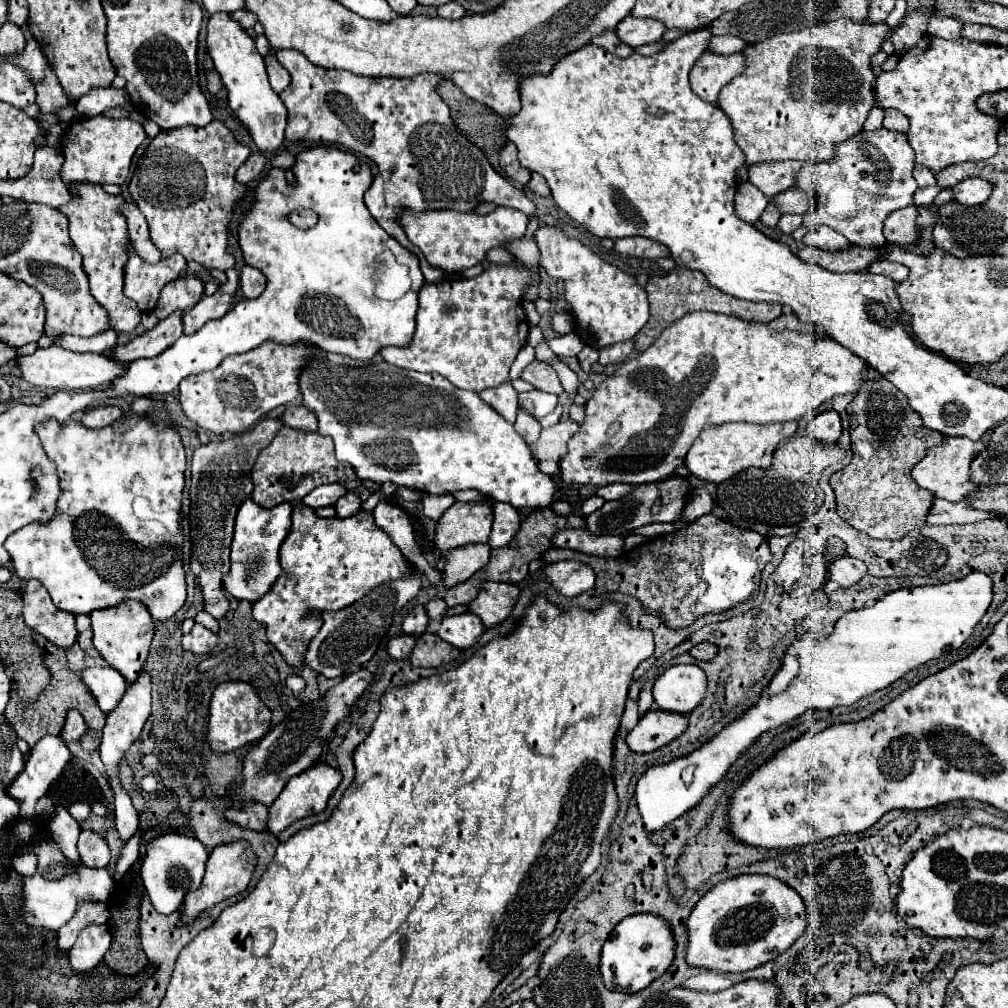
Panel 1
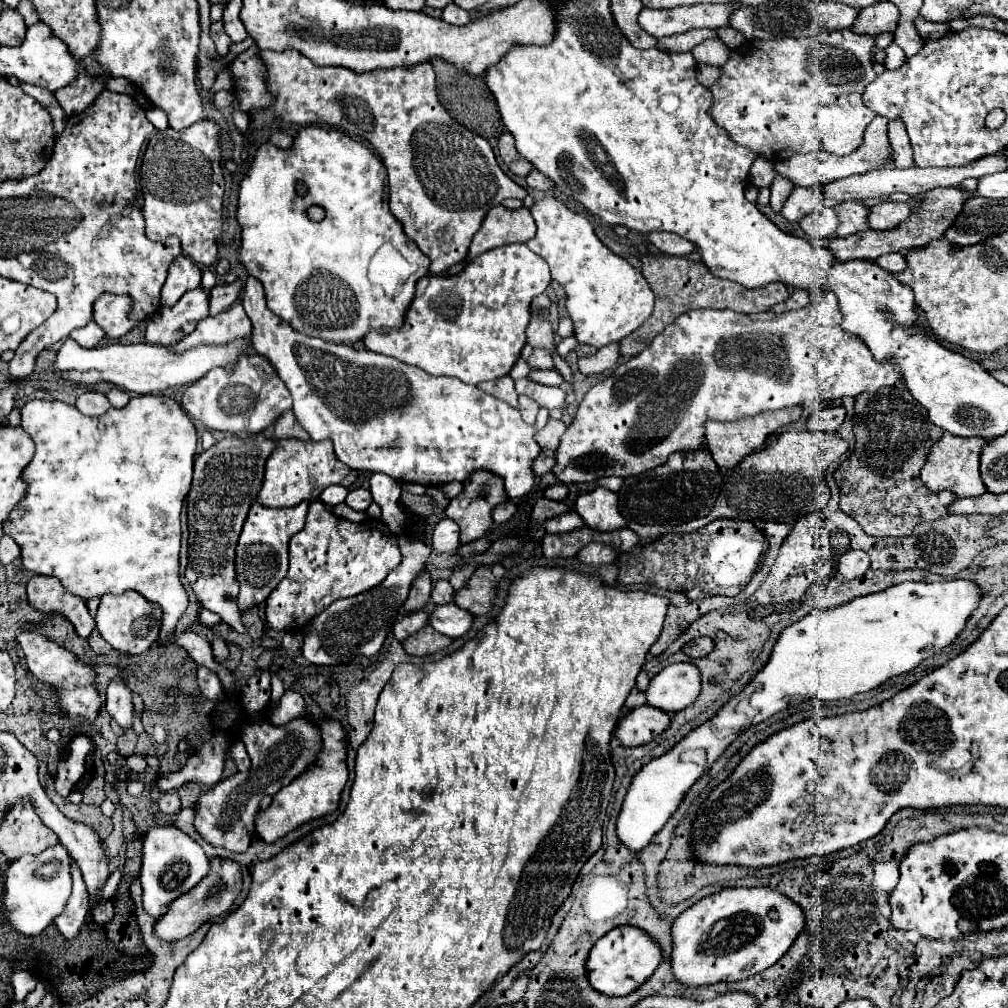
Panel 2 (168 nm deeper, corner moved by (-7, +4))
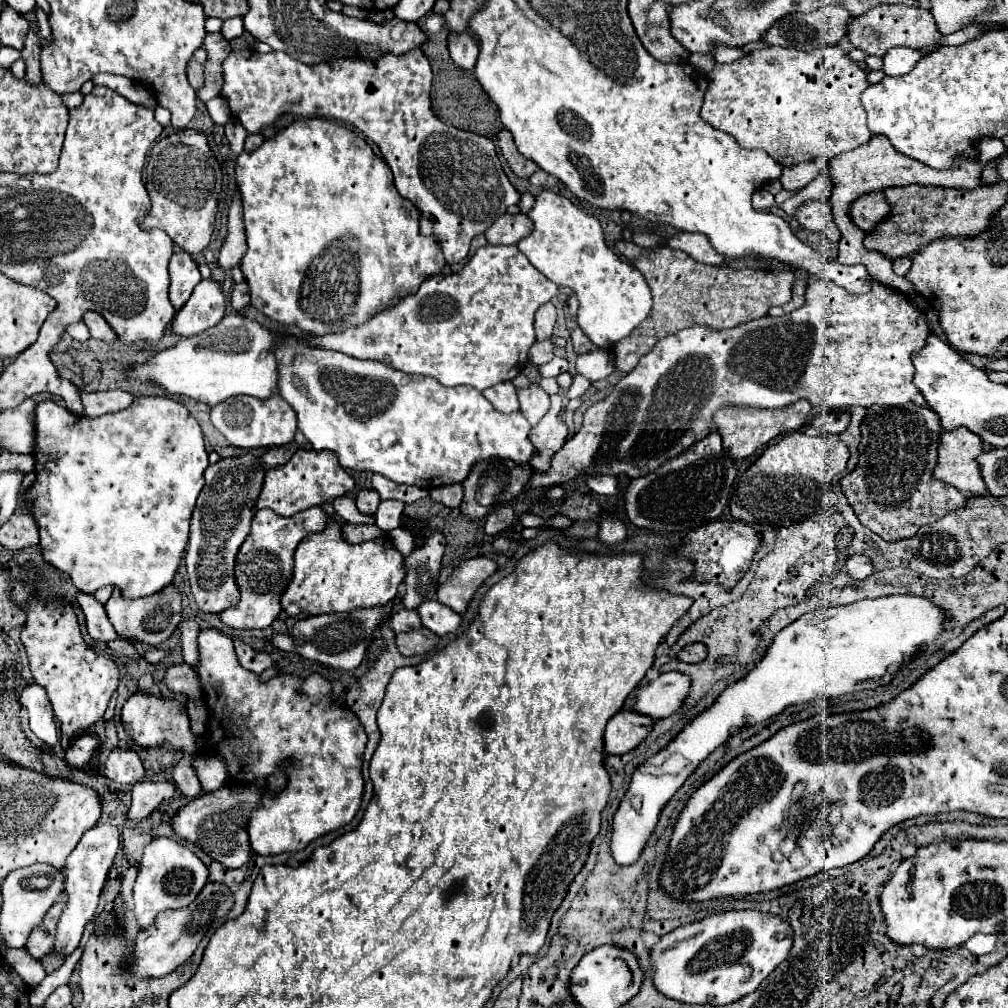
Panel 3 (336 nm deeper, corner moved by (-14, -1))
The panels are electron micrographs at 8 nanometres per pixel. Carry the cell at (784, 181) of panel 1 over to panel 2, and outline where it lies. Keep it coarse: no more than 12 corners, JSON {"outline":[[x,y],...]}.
{"outline":[[875,117],[859,149],[775,163],[795,187],[817,187],[881,169],[891,159],[885,117]]}

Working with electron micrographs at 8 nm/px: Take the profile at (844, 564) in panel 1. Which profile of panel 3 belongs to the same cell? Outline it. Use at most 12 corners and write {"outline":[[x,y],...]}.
{"outline":[[850,556],[846,570],[856,580],[874,572],[870,558]]}

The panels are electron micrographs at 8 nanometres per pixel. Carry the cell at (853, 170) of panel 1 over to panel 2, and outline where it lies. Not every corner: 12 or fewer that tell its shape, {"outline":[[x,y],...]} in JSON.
{"outline":[[861,201],[833,207],[841,225],[837,235],[867,231],[869,207]]}

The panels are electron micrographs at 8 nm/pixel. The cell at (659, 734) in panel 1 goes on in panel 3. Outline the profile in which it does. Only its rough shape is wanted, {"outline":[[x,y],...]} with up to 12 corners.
{"outline":[[616,712],[604,730],[604,752],[626,754],[652,730],[654,720]]}

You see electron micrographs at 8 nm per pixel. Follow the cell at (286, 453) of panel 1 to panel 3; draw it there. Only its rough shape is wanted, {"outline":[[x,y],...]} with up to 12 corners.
{"outline":[[332,452],[268,470],[256,510],[294,516],[354,490]]}

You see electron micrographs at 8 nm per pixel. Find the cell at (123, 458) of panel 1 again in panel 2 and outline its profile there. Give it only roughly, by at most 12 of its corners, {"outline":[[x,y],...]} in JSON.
{"outline":[[137,395],[33,399],[23,569],[83,597],[189,605],[181,507],[197,433]]}

